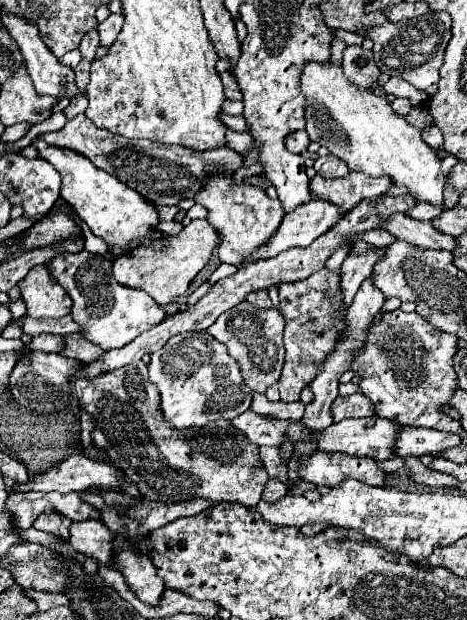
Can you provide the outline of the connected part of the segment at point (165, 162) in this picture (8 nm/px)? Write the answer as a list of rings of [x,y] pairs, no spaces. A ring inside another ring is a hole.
[[[78,115],[74,121],[68,121],[64,129],[58,133],[40,135],[50,145],[66,147],[76,153],[86,155],[96,167],[118,177],[126,187],[138,191],[142,197],[158,203],[158,205],[178,205],[182,199],[192,199],[202,185],[206,183],[206,173],[216,167],[226,167],[228,171],[236,171],[242,167],[240,153],[222,147],[210,151],[210,161],[202,151],[192,151],[180,145],[162,145],[148,139],[126,139],[122,135],[114,135],[106,129],[98,129],[84,115]]]

